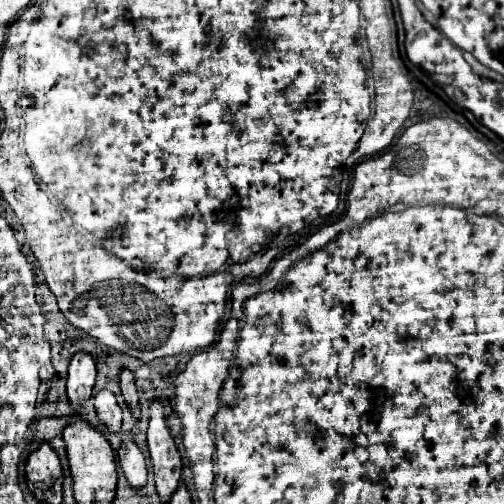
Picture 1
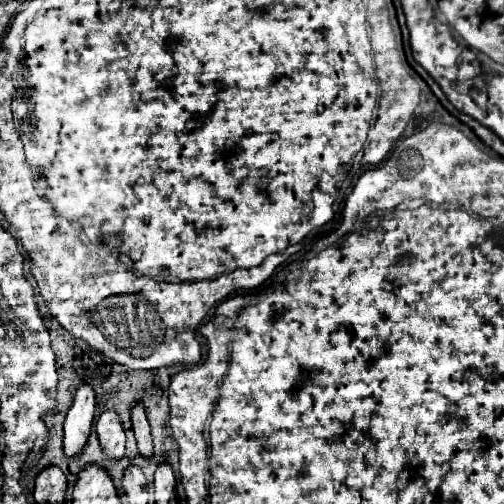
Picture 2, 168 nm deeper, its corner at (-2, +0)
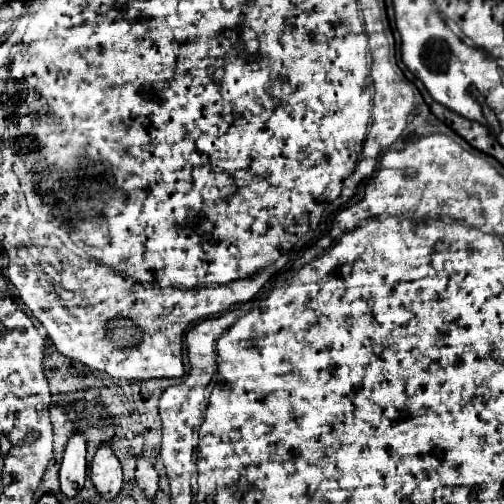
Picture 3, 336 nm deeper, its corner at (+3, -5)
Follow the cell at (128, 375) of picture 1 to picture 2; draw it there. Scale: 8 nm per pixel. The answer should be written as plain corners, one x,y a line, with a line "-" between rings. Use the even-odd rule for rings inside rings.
140,404
132,408
132,428
134,428
134,436
136,436
136,442
138,442
140,456
152,458
154,456
154,448
152,448
150,424
148,424
146,412
144,412
144,408

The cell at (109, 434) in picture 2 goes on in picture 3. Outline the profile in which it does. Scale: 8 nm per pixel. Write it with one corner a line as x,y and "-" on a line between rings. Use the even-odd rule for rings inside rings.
101,443
97,447
93,463
91,463
91,481
97,487
97,491
105,495
107,499
117,497
117,493
121,491
123,473
111,443

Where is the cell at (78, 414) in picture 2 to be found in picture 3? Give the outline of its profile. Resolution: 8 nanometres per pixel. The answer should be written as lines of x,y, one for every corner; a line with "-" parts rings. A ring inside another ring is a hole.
75,431
65,447
61,469
59,469
59,481
61,481
61,491
65,497
75,497
77,491
83,487
85,475
87,475
87,441
83,431

